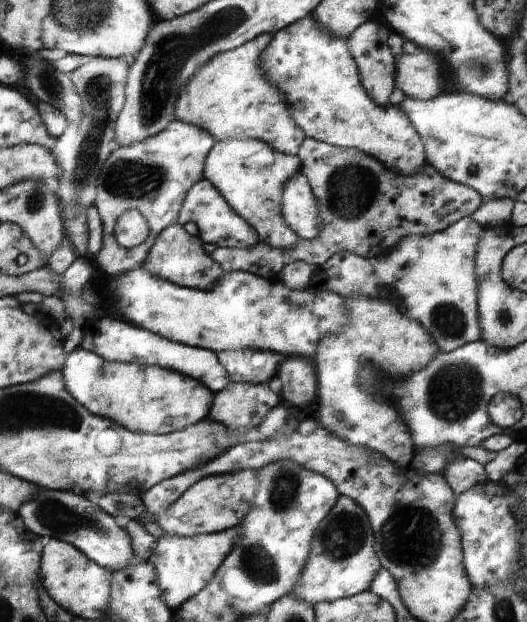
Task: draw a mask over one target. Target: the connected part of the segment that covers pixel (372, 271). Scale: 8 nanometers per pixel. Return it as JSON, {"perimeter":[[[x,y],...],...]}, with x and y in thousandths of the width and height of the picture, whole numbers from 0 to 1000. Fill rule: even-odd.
{"perimeter":[[[896,349],[869,354],[822,378],[778,379],[725,412],[639,407],[611,428],[594,428],[586,461],[630,468],[653,479],[708,479],[750,489],[829,548],[841,568],[915,545],[905,489],[903,412],[920,368]]]}

